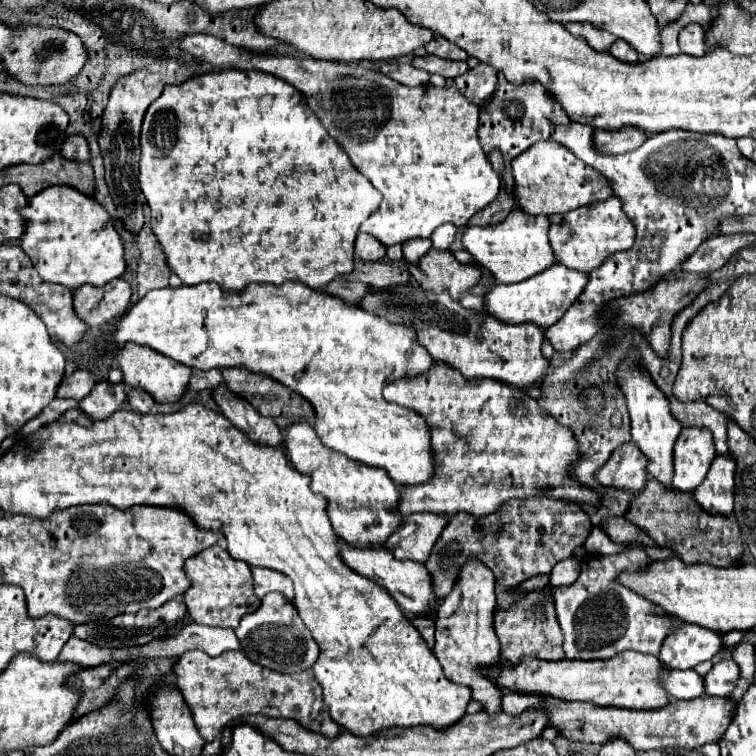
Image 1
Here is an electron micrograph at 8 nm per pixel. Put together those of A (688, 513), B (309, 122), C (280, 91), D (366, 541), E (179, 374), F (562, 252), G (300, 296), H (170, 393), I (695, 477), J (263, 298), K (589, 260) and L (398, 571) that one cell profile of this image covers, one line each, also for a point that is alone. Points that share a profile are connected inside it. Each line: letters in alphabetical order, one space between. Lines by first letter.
A
B C
D
E H
F K
G J
I
L

